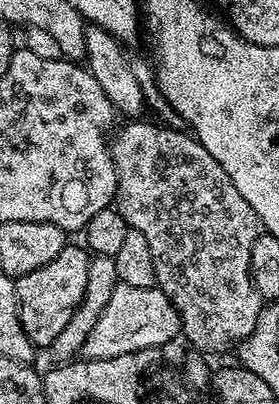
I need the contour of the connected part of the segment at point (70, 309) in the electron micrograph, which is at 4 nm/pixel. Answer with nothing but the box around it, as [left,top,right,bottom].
[16,244,90,347]

